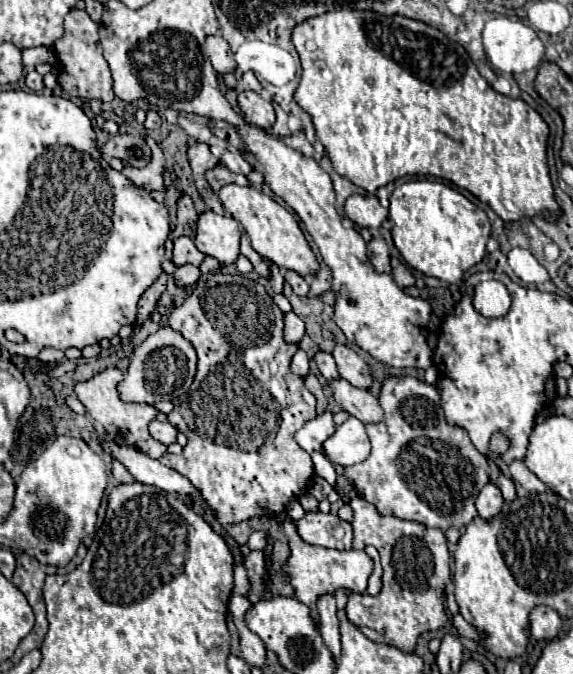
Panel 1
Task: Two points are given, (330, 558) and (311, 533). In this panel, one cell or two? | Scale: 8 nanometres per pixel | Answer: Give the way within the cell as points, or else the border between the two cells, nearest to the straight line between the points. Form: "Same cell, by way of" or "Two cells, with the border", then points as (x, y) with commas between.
Two cells, with the border (292, 521), (297, 534), (307, 544), (322, 546), (323, 548), (336, 548), (342, 551), (352, 549)

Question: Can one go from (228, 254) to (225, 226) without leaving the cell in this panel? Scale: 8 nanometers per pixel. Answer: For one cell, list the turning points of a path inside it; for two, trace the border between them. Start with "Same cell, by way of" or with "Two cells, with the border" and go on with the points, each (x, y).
Same cell, by way of (226, 240)

